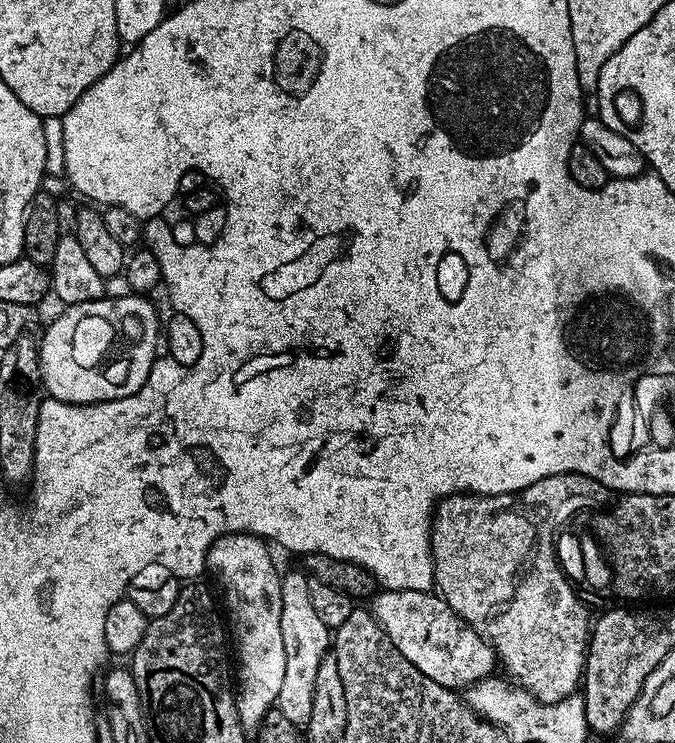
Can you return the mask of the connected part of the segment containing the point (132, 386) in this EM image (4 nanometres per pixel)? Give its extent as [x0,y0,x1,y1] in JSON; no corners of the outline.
[38,294,162,404]

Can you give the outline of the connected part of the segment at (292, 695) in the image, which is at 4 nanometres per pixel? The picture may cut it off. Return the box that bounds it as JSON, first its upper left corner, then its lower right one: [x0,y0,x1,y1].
[275,572,330,726]

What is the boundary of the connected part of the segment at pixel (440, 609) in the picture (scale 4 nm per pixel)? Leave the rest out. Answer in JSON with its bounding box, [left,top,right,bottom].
[370,590,498,690]

